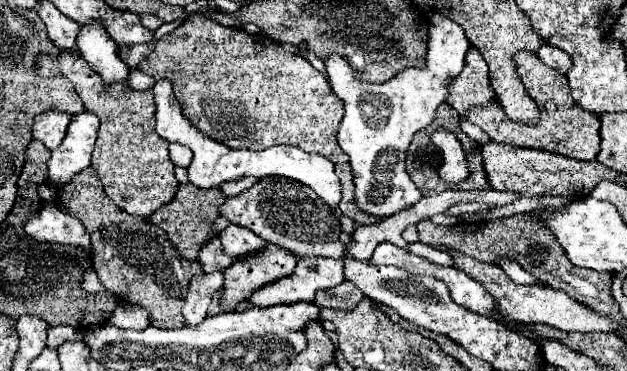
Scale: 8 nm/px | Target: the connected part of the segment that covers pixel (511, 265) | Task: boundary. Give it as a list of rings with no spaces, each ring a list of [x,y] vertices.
[[[500,259],[498,265],[500,265],[500,267],[506,271],[506,275],[508,275],[510,279],[514,279],[516,283],[526,283],[526,285],[530,285],[530,283],[538,283],[536,277],[532,277],[530,273],[526,273],[526,271],[524,271],[518,263],[514,263],[514,261]]]

